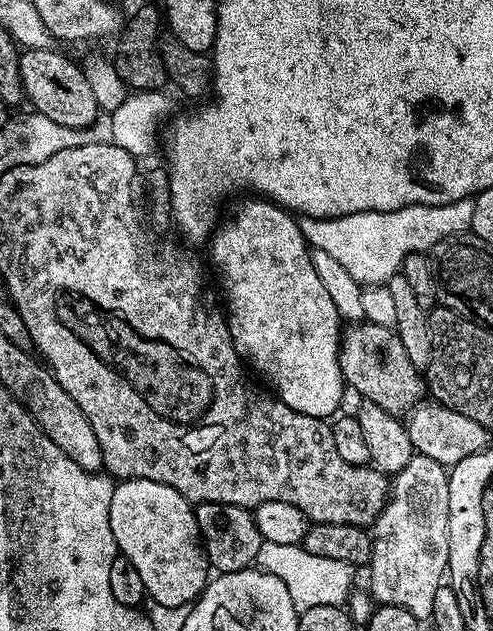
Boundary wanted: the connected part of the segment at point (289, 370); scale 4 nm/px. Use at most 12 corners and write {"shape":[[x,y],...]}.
{"shape":[[247,198],[210,237],[237,354],[331,418],[341,317],[299,220]]}

